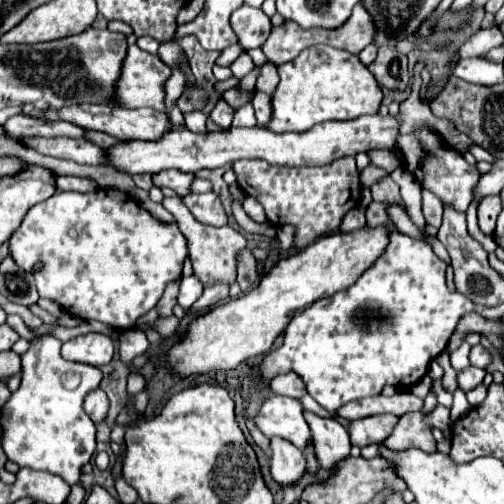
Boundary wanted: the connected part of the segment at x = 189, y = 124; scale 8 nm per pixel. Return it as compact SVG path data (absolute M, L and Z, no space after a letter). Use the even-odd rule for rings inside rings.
M192 110L192 112L186 112L184 114L184 122L186 122L186 128L192 130L192 132L208 132L206 128L206 114L202 110Z

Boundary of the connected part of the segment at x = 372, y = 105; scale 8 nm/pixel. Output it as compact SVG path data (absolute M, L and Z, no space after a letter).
M326 44L302 50L292 62L280 64L278 74L280 84L272 96L274 112L268 126L278 134L306 132L326 120L354 120L364 114L378 114L384 98L376 78L356 54Z

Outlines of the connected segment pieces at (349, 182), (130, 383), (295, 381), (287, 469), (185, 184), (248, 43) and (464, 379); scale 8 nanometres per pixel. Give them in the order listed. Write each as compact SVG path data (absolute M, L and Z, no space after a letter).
M346 156L334 160L332 164L310 168L290 168L290 166L270 166L262 160L238 160L232 164L238 176L238 184L248 196L254 196L266 210L268 222L276 226L276 216L280 224L294 224L298 228L294 248L306 248L316 238L336 232L346 210L352 210L360 198L360 180L354 158Z
M131 372L127 380L128 397L131 397L141 392L144 389L145 384L146 384L145 379L141 374L136 372Z
M294 372L276 376L276 378L272 380L270 388L272 388L276 394L282 394L282 396L294 396L294 398L306 396L306 384L304 384Z
M272 438L272 456L270 456L270 468L272 478L284 486L296 484L304 470L306 470L306 456L296 446L290 446L284 438Z
M162 170L154 176L154 186L162 188L162 186L168 186L172 188L180 198L184 198L188 194L188 188L190 188L190 182L192 182L192 174L182 174L178 170Z
M242 6L232 14L232 28L240 40L240 44L250 50L250 48L260 48L270 30L272 22L270 18L262 12L262 8L252 8L252 6Z
M470 366L470 368L464 370L462 374L458 374L458 386L460 386L464 392L470 392L470 390L474 390L478 384L482 384L484 376L486 376L486 370Z

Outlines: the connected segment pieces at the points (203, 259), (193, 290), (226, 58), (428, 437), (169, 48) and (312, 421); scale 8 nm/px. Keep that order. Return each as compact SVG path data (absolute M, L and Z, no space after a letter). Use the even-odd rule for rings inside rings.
M178 196L174 198L164 198L164 208L168 212L174 214L174 218L178 220L178 228L184 234L184 238L188 240L188 256L192 260L194 266L194 274L204 282L204 286L212 286L214 282L228 282L232 284L236 278L236 252L240 248L246 248L246 240L244 236L230 228L230 226L208 226L198 222L190 210L182 204L182 200Z
M192 274L192 276L184 276L184 278L182 278L182 284L180 284L178 304L180 304L184 310L188 310L188 308L200 298L202 290L204 290L204 286L202 286L202 282L198 282L198 278L194 278L194 274Z
M236 43L221 51L215 63L219 66L229 67L243 52L245 52L243 47Z
M438 404L432 412L410 412L404 414L396 430L384 440L384 446L390 450L420 448L424 452L434 452L436 442L432 438L432 428L450 430L450 410Z
M176 40L164 42L164 44L160 46L160 50L158 50L158 56L160 56L170 68L178 68L178 70L184 72L184 76L186 76L184 90L190 90L190 88L196 84L196 78L194 78L194 74L192 74L192 70L190 70L188 58L186 58L186 54L182 52L182 46L180 46Z
M304 410L304 418L312 430L312 446L316 458L324 470L332 470L334 464L350 455L352 447L348 432L332 418L320 418Z

